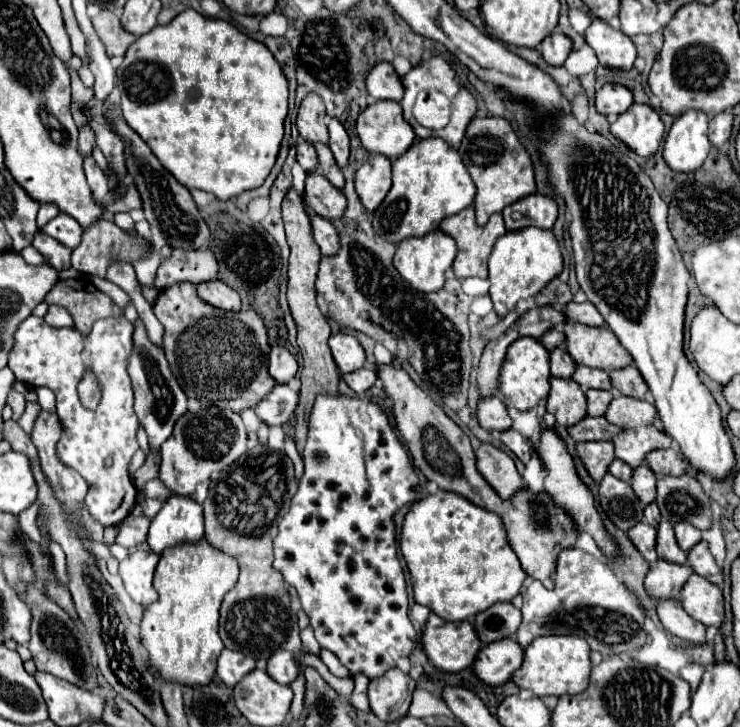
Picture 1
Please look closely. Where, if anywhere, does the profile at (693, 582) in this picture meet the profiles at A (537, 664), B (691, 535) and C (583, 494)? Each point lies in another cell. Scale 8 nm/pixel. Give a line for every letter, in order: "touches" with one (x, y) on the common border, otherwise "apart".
A: apart
B: apart
C: apart

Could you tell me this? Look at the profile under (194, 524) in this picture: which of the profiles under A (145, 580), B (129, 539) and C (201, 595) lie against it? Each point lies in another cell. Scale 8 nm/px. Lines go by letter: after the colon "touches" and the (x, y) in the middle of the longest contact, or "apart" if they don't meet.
A: touches (152, 550)
B: touches (147, 532)
C: touches (182, 542)

